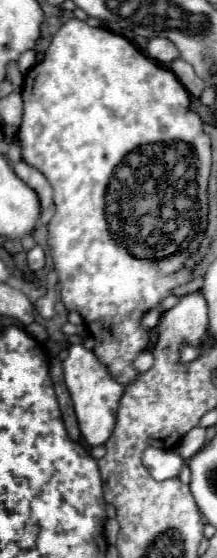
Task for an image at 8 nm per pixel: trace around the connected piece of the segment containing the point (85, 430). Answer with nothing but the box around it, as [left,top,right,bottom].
[61,344,123,448]

